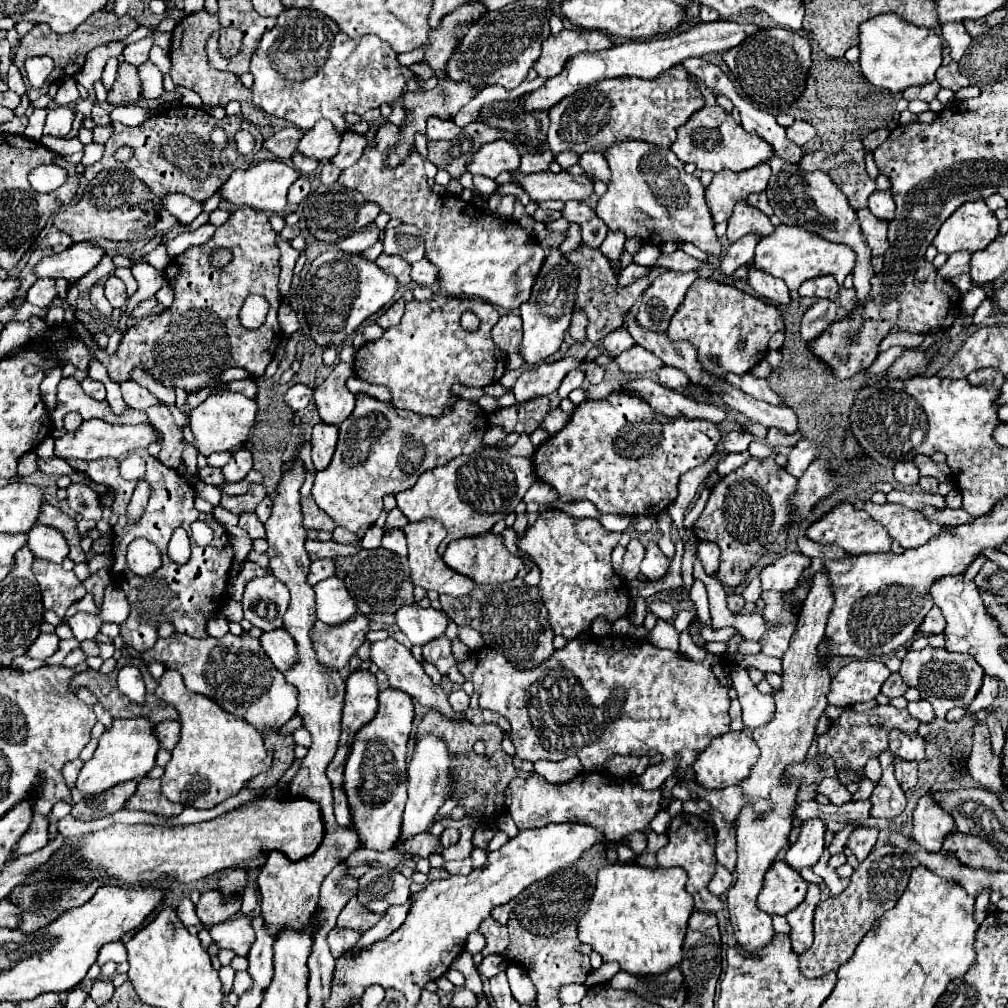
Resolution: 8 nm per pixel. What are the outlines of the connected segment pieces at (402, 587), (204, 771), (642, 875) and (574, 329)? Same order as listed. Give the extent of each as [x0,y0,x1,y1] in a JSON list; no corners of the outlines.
[[335,548,415,614],[155,670,273,808],[579,866,693,976],[569,306,587,344]]

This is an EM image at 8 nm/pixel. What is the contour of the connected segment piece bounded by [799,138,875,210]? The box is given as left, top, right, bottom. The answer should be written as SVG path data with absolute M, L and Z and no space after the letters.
M863 138L847 142L843 150L837 152L823 152L823 150L811 150L801 160L801 170L813 172L823 170L831 176L831 180L847 194L851 206L855 210L867 206L867 198L875 190L875 180L871 180L865 172L863 162Z

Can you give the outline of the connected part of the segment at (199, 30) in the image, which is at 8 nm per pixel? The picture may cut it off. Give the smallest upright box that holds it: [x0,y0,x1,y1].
[171,10,257,120]

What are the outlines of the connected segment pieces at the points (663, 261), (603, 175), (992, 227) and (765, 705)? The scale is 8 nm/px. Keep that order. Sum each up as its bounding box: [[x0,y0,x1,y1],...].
[[655,250,705,272],[579,152,609,182],[933,200,999,254],[731,666,775,730]]

